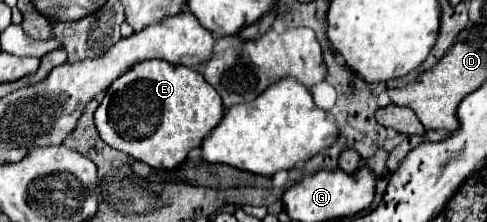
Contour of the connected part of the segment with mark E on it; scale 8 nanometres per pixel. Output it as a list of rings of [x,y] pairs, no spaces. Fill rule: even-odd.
[[[159,59],[141,61],[133,65],[129,71],[125,71],[125,75],[115,79],[105,91],[105,97],[95,111],[97,131],[109,147],[123,151],[129,157],[143,161],[155,169],[173,169],[179,163],[183,163],[187,153],[199,147],[201,141],[221,119],[223,119],[221,97],[215,93],[215,89],[205,81],[205,77],[199,71],[183,65],[165,63]]]

